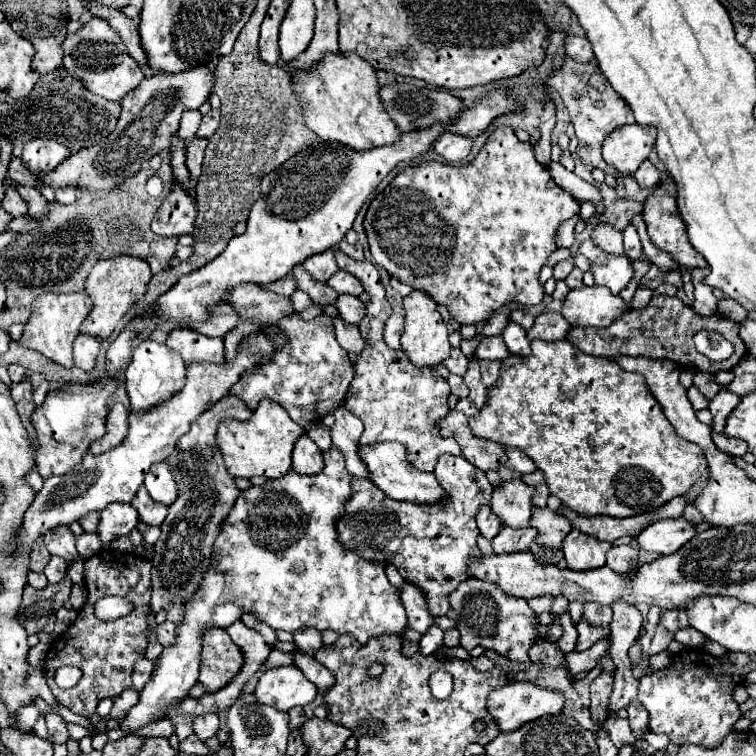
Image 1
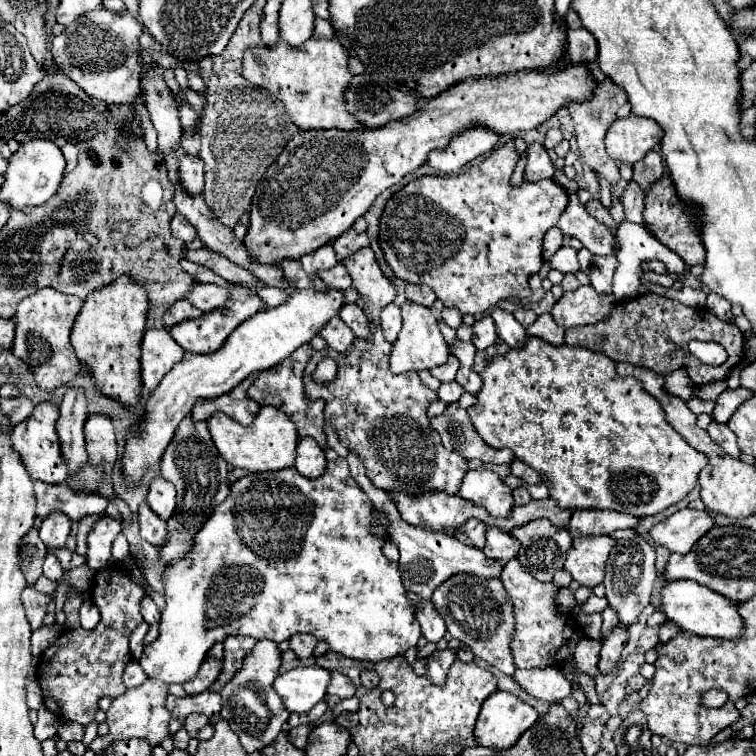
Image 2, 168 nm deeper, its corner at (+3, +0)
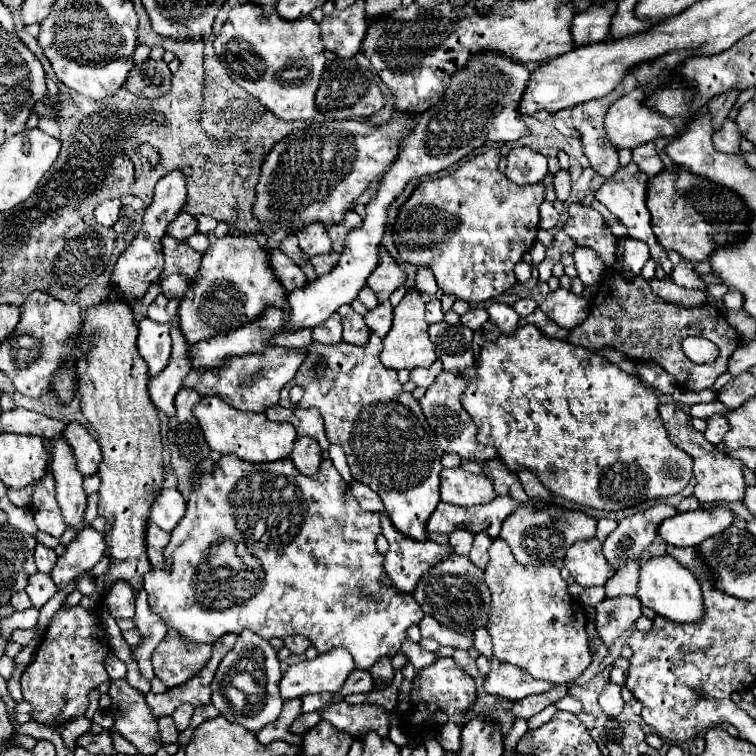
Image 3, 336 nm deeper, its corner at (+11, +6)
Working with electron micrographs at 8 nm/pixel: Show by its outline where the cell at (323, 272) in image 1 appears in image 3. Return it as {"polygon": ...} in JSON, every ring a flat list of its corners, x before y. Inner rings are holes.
{"polygon":[[316,223,316,225,306,225,304,229,300,229,296,233,298,241,300,241,300,249,304,251,306,257,314,257,314,255,324,255,332,251,332,241,324,229,324,225]]}

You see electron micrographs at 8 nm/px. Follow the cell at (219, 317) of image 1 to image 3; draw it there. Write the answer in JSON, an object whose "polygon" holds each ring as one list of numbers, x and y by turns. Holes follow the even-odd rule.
{"polygon":[[158,295,148,307,148,317,158,323,170,323,174,319,174,311,178,311,178,305,180,299,166,299,164,295]]}

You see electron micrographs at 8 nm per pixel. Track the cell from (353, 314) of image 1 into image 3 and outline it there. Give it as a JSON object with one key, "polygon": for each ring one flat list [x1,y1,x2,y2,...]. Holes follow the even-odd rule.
{"polygon":[[342,305,338,309,340,317,342,317,342,325,344,325,344,341,350,345,366,345,370,331,364,323,364,317,358,315,350,305]]}

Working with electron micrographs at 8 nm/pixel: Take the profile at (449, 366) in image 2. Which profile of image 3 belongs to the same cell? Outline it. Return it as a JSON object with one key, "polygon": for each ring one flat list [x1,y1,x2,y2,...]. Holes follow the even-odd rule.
{"polygon":[[434,361,430,367,412,369,412,371,410,371,410,381,412,381,416,387,424,387,424,389,428,389,428,387,434,383,434,379,436,379,436,375,438,375,440,371,442,371,440,361]]}

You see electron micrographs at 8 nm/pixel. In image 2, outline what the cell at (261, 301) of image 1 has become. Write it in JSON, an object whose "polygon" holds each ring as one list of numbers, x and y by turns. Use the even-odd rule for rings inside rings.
{"polygon":[[198,283,192,293,188,295,190,303,202,311,214,311,218,307,222,307,228,301,228,289,218,287,218,285,206,285,206,283]]}

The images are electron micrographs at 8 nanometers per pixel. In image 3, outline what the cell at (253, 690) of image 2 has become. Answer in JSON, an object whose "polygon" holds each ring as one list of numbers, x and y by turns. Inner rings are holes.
{"polygon":[[244,629,238,635,236,645,224,655,214,681,212,681,212,703,232,723,244,725,250,731,260,731,264,725,276,721,282,709,282,697,278,691,282,671,276,657,276,649,260,635]]}

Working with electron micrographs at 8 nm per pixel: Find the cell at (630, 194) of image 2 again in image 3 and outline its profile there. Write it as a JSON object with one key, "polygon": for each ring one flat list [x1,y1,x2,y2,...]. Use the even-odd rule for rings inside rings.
{"polygon":[[630,161,628,165,620,167,610,179,606,179,606,181,596,189,594,195,596,195,596,199,598,199,600,203,604,203,604,205,608,207,608,211,610,211,614,217,618,217,618,221,628,229,630,237,640,239,640,241,644,241,644,243,650,245,650,249,652,249,652,259,662,265,662,269,666,271,666,275,670,275,674,265,668,261,666,251,660,247,660,243,656,241,654,233,652,233,652,227,650,227,650,211,648,211,648,207,646,207,646,191,648,191,648,177,646,177,646,173,642,173,642,171,638,169,638,165,636,165,634,161]]}

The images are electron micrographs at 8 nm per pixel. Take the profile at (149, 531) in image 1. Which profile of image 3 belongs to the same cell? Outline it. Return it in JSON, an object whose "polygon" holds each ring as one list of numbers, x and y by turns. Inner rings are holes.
{"polygon":[[68,423,64,431,64,439,74,451,76,457,76,467,78,471,86,477,98,471,98,465,102,461,102,451,98,441,78,423]]}

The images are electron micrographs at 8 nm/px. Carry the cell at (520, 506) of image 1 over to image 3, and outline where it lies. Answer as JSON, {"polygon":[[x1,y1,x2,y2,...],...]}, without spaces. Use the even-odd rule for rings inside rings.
{"polygon":[[454,467,442,469,440,473,440,497,444,503,450,505,472,507,486,505,496,495,490,479,486,479,484,475,466,473,462,467]]}

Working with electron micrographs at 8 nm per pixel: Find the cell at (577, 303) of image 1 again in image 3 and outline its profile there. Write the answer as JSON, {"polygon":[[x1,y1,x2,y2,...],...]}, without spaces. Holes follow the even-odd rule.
{"polygon":[[560,287,546,295,546,299,540,303,540,309,560,327,574,329,588,317,590,303,586,299,574,295,572,291]]}

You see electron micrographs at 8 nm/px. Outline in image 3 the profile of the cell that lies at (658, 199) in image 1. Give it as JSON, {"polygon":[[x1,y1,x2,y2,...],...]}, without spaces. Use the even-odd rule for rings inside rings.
{"polygon":[[676,167,672,171,664,169,650,179,648,209,652,213,652,229,660,245,666,251,678,251,686,261,706,261,708,257,712,257,712,249,716,249,716,245,734,245,748,233,748,223,752,217,752,211,744,205,738,193,732,193,732,189,724,189,722,185,708,181,706,177,696,177,682,167]]}

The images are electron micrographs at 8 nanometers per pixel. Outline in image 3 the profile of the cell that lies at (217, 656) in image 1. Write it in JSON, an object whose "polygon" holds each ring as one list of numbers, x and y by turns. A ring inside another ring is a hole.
{"polygon":[[168,631,152,653,154,673,168,689,182,685,208,663,210,651,210,645,188,645,188,641,180,641,180,633]]}

